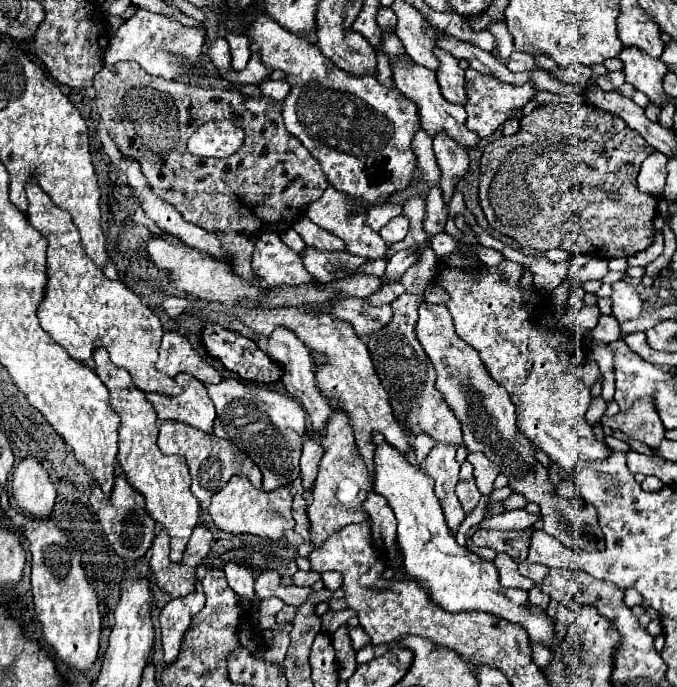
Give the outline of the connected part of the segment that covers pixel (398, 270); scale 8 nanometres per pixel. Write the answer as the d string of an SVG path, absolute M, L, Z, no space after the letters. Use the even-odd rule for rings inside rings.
M400 250L396 252L390 260L388 260L388 266L386 266L386 278L398 278L402 276L414 262L416 262L416 254L414 250Z

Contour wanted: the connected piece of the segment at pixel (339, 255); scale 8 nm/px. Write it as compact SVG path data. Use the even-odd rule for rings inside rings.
M304 246L300 252L300 258L304 262L304 268L318 280L318 282L330 282L336 278L346 278L356 272L360 264L364 264L366 258L354 256L350 252L326 252L318 250L314 246Z

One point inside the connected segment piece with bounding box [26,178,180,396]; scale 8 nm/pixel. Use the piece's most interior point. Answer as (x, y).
(82, 309)

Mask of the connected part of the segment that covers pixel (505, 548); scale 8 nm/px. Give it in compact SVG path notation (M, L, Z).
M532 528L518 530L518 532L498 532L498 530L476 530L472 534L472 542L476 546L486 546L496 552L506 552L516 562L524 562L528 556L528 542L530 542Z

